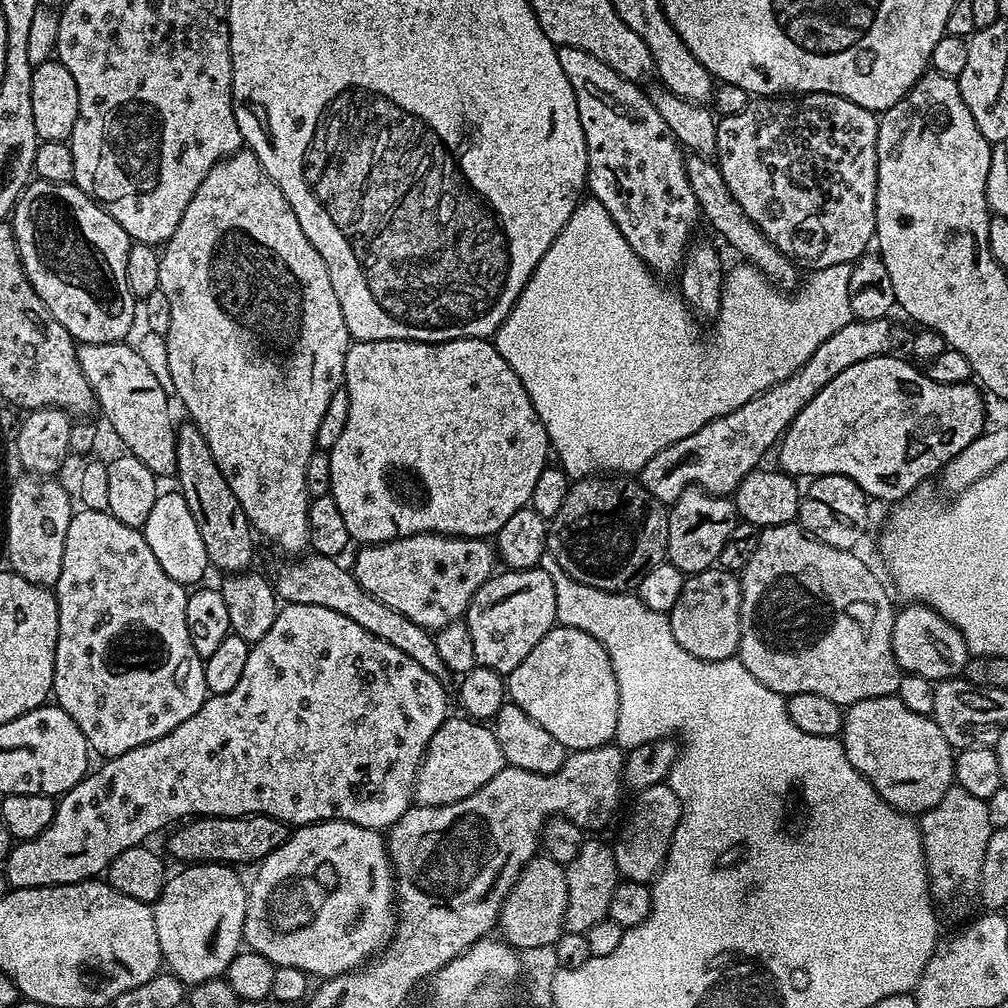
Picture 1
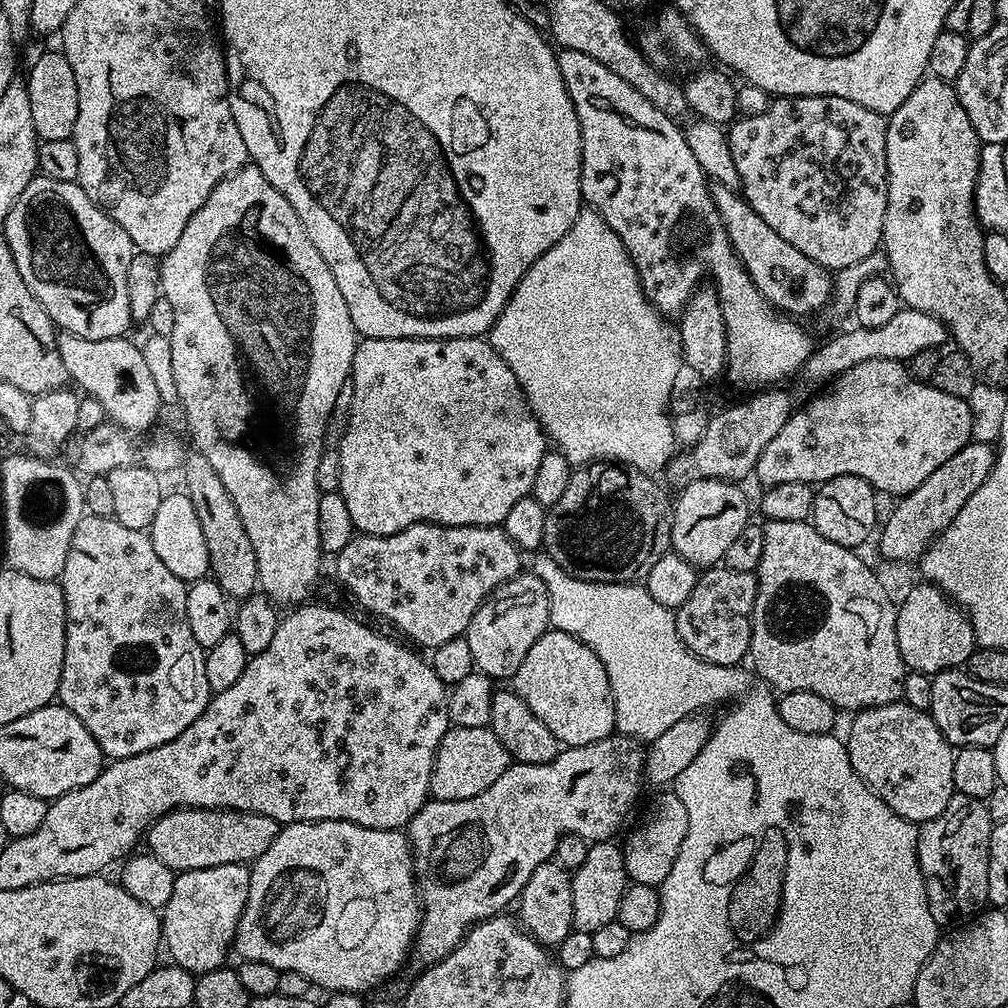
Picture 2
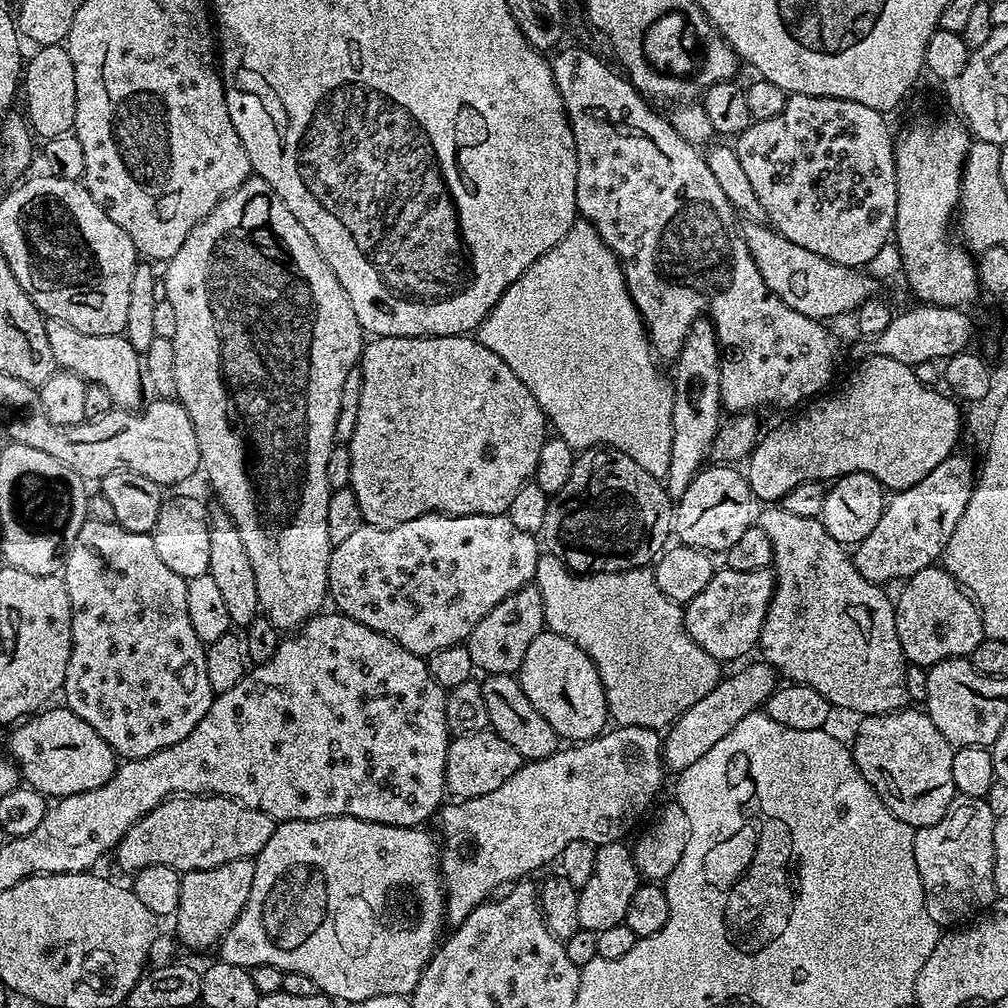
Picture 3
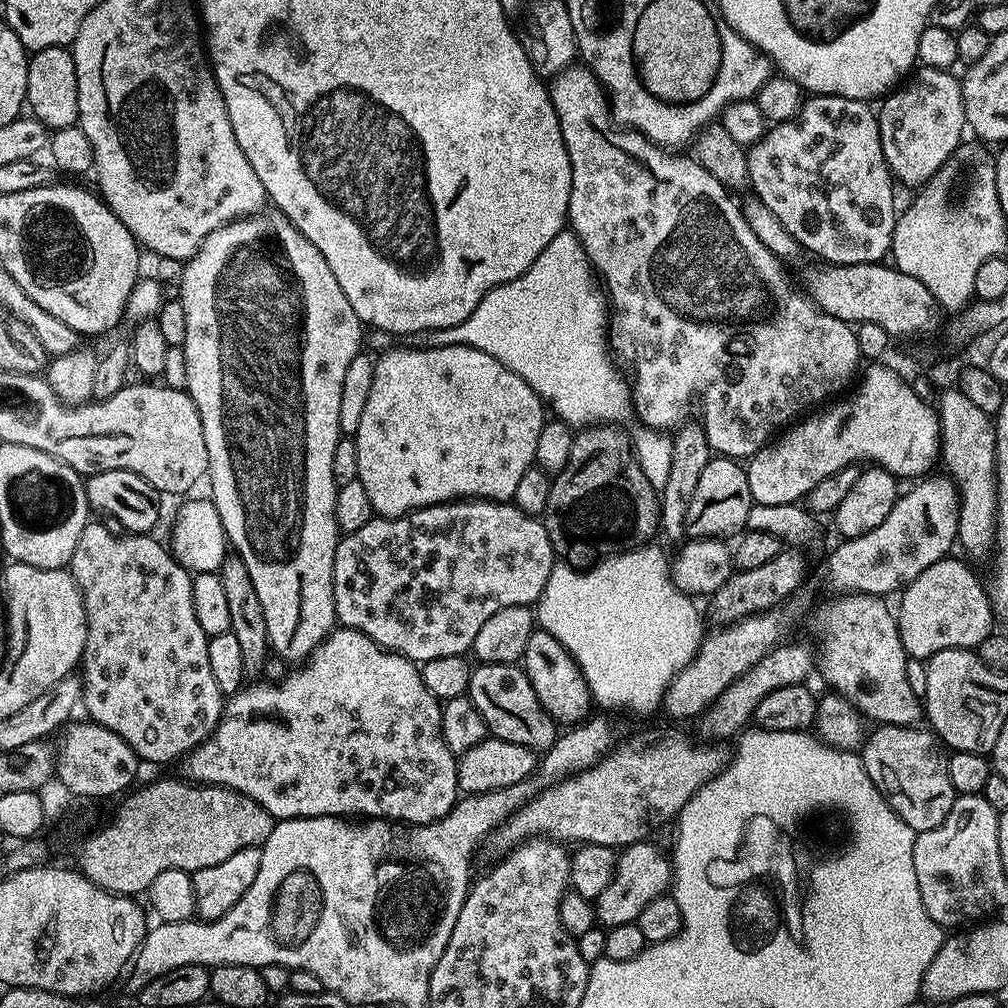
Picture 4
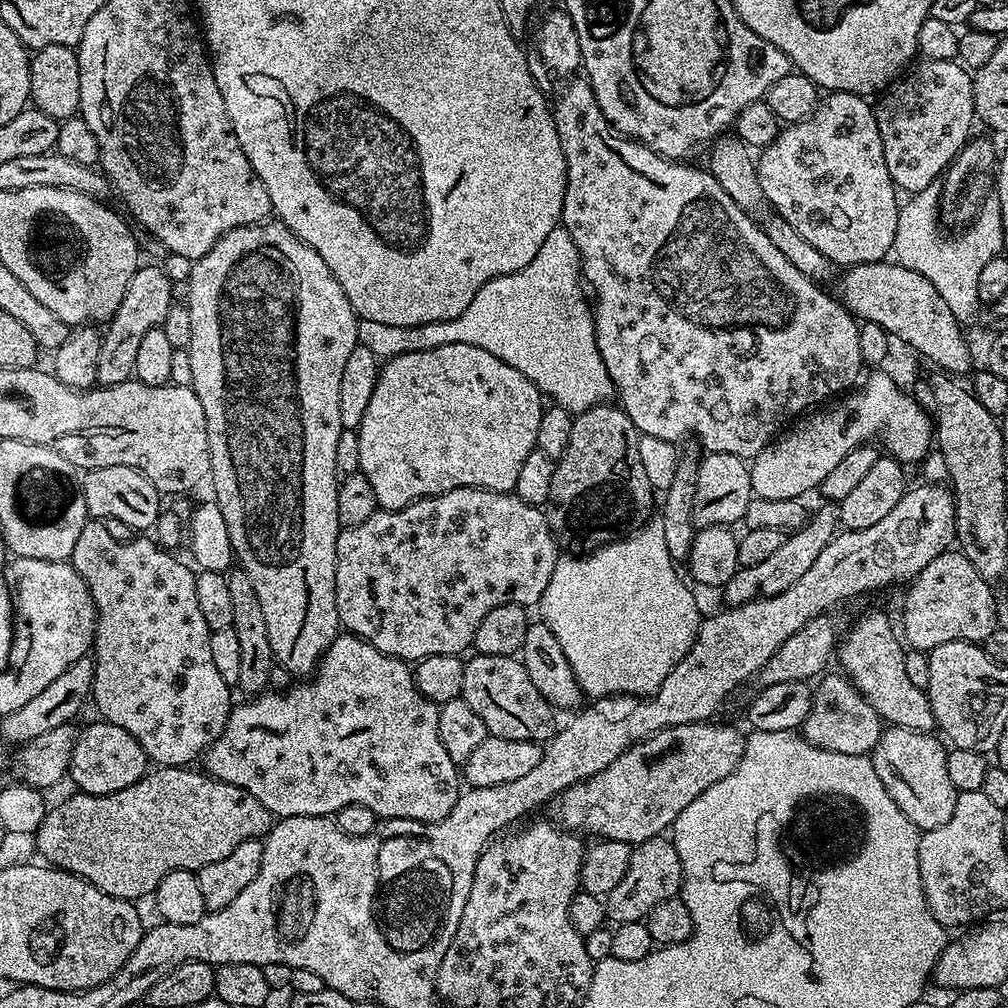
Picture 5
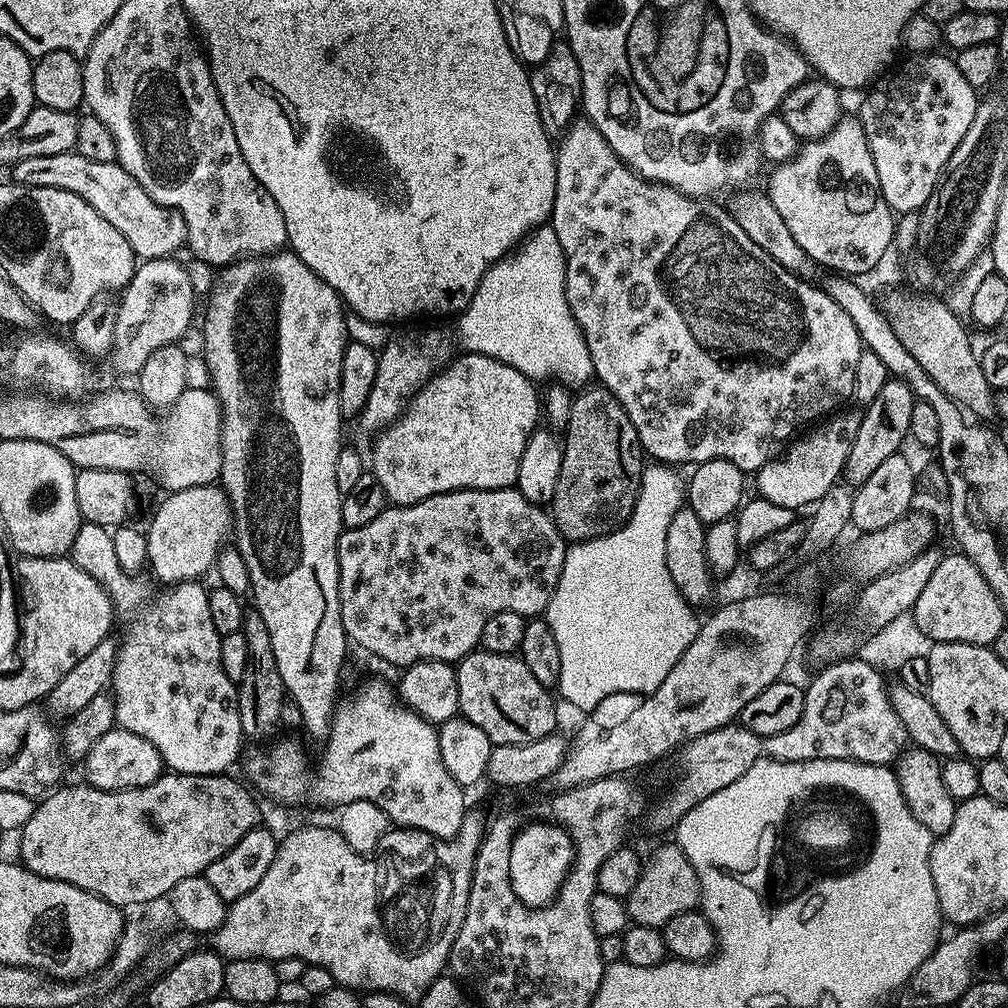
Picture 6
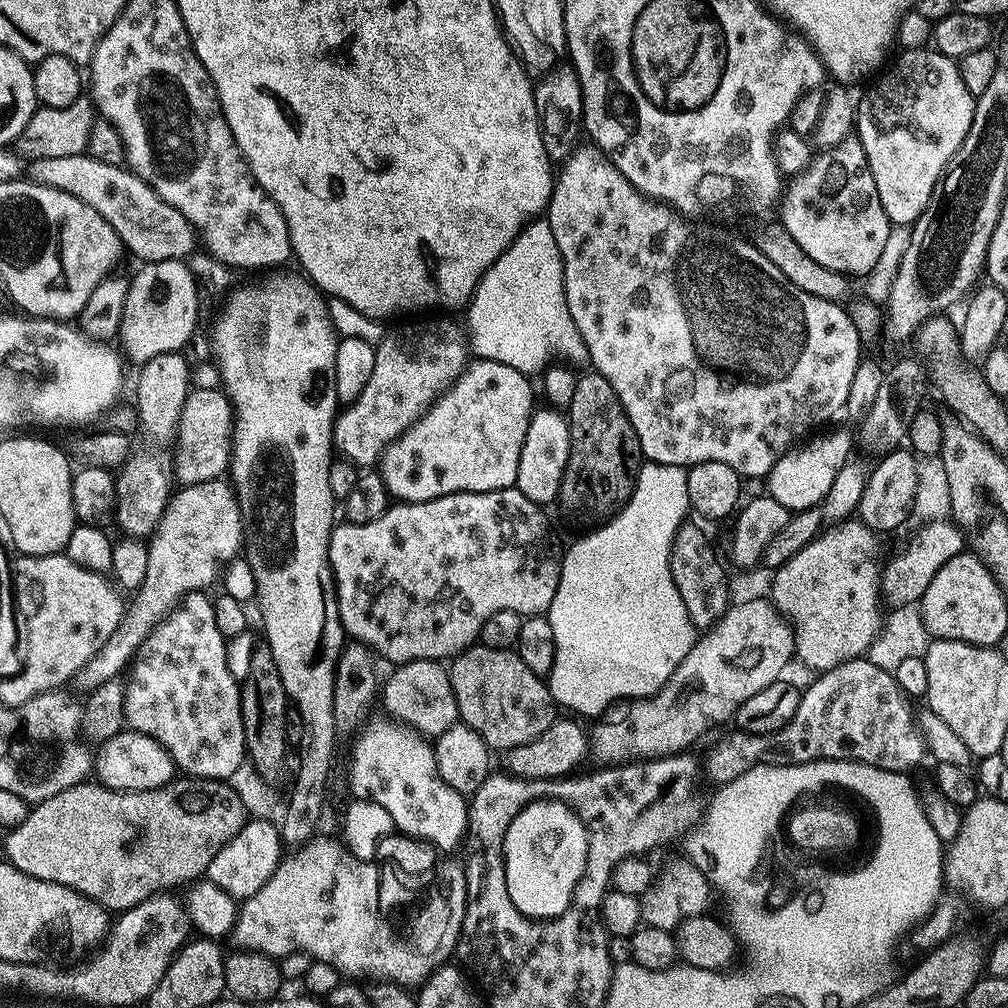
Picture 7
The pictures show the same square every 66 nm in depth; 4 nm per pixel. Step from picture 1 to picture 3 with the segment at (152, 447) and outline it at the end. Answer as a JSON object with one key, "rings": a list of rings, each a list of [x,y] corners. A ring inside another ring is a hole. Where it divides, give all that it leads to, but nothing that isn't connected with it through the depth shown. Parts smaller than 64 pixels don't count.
{"rings":[[[51,318],[45,319],[46,338],[50,338],[50,354],[54,354],[54,362],[65,372],[72,372],[75,376],[81,378],[88,384],[100,384],[110,394],[113,405],[120,410],[136,410],[141,407],[145,399],[144,388],[146,392],[146,376],[142,371],[141,353],[130,346],[127,336],[107,336],[106,334],[82,334],[82,330],[74,330],[61,320]]]}

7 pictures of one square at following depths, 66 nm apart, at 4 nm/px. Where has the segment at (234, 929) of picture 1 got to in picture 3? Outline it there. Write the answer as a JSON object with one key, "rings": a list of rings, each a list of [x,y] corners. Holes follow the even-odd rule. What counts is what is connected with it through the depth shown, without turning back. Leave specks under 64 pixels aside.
{"rings":[[[255,859],[235,860],[234,862],[226,862],[222,866],[214,866],[210,870],[185,872],[181,875],[180,898],[174,923],[176,923],[176,932],[186,947],[215,949],[219,945],[230,930],[230,926],[234,926],[234,922],[242,914],[242,910],[246,906],[246,898],[250,898],[250,890],[254,886],[255,869]]]}

